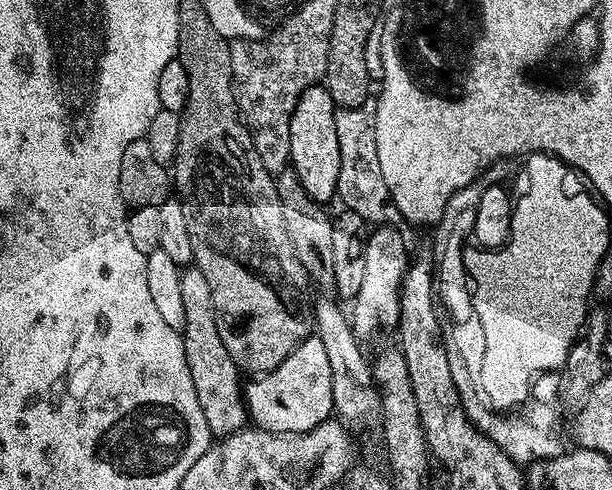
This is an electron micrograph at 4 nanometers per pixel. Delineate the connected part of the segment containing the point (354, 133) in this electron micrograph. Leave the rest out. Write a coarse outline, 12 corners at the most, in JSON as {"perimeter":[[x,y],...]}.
{"perimeter":[[376,102],[339,108],[337,198],[366,223],[398,212],[378,162]]}

